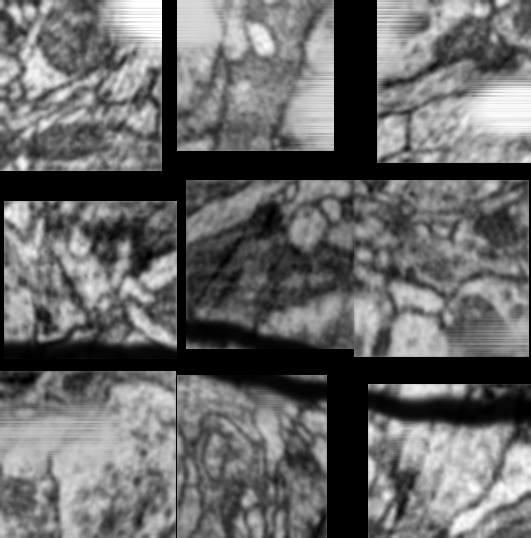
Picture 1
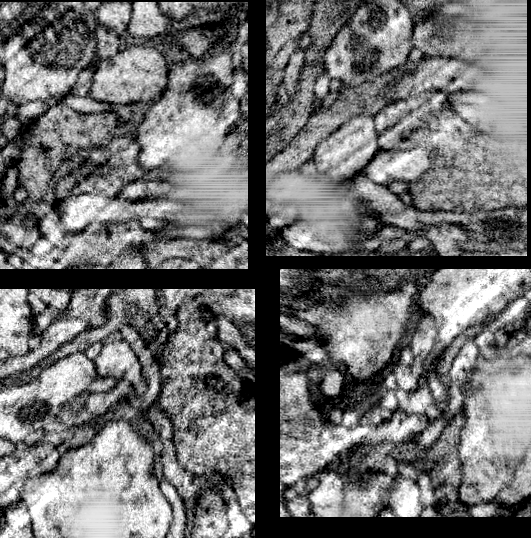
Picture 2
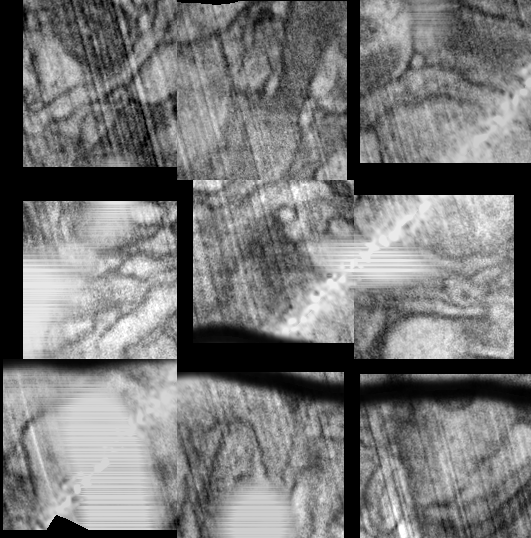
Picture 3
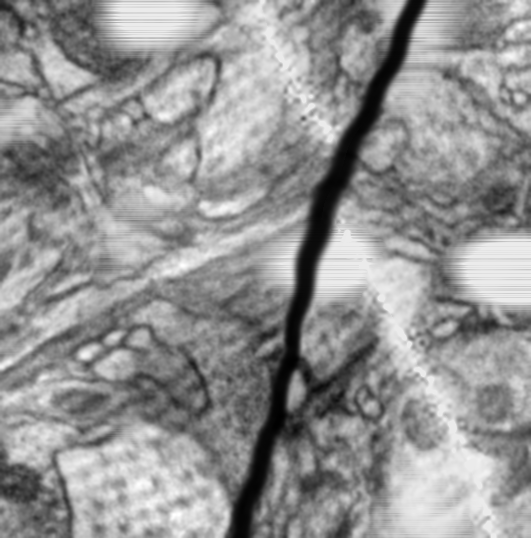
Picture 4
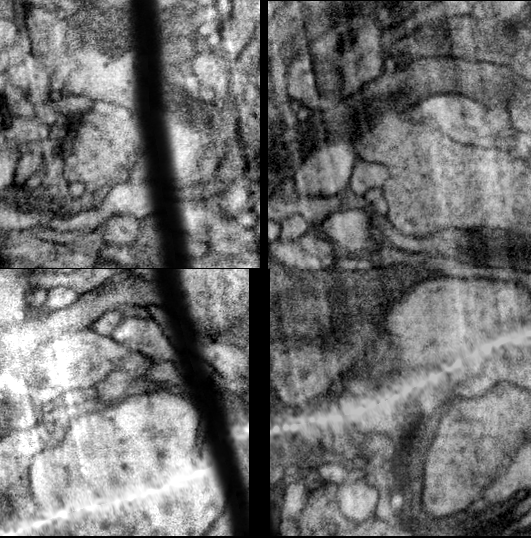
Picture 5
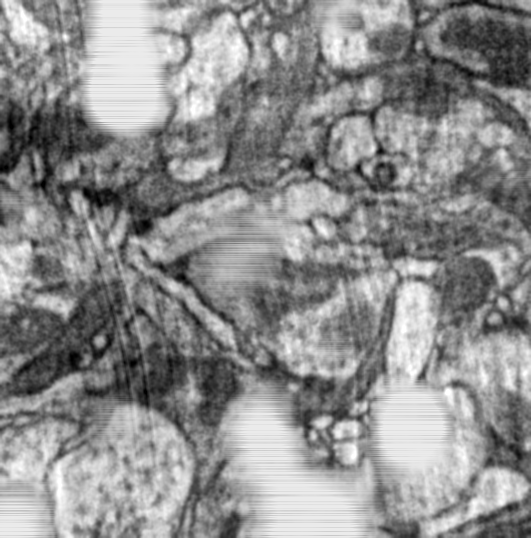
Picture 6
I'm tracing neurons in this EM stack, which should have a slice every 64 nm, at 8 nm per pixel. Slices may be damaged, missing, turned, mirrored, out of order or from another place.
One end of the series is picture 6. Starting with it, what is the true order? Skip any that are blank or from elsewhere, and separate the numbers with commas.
6, 1, 4, 3, 2, 5

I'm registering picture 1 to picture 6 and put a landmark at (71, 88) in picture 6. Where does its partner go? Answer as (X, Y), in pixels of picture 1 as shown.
(70, 114)

